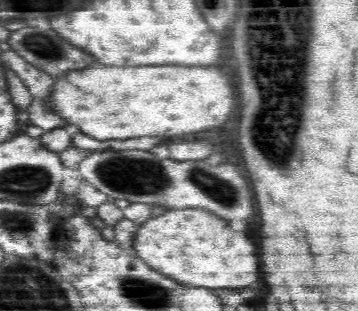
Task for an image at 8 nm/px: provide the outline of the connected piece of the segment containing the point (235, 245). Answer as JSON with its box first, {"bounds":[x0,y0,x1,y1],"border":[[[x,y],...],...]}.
{"bounds":[133,207,261,287],"border":[[[185,207],[185,209],[168,209],[159,217],[149,218],[139,225],[136,231],[133,253],[141,256],[145,263],[180,283],[195,287],[247,287],[255,283],[261,275],[257,243],[249,237],[247,231],[235,231],[229,227],[229,221],[203,209],[203,207]]]}

